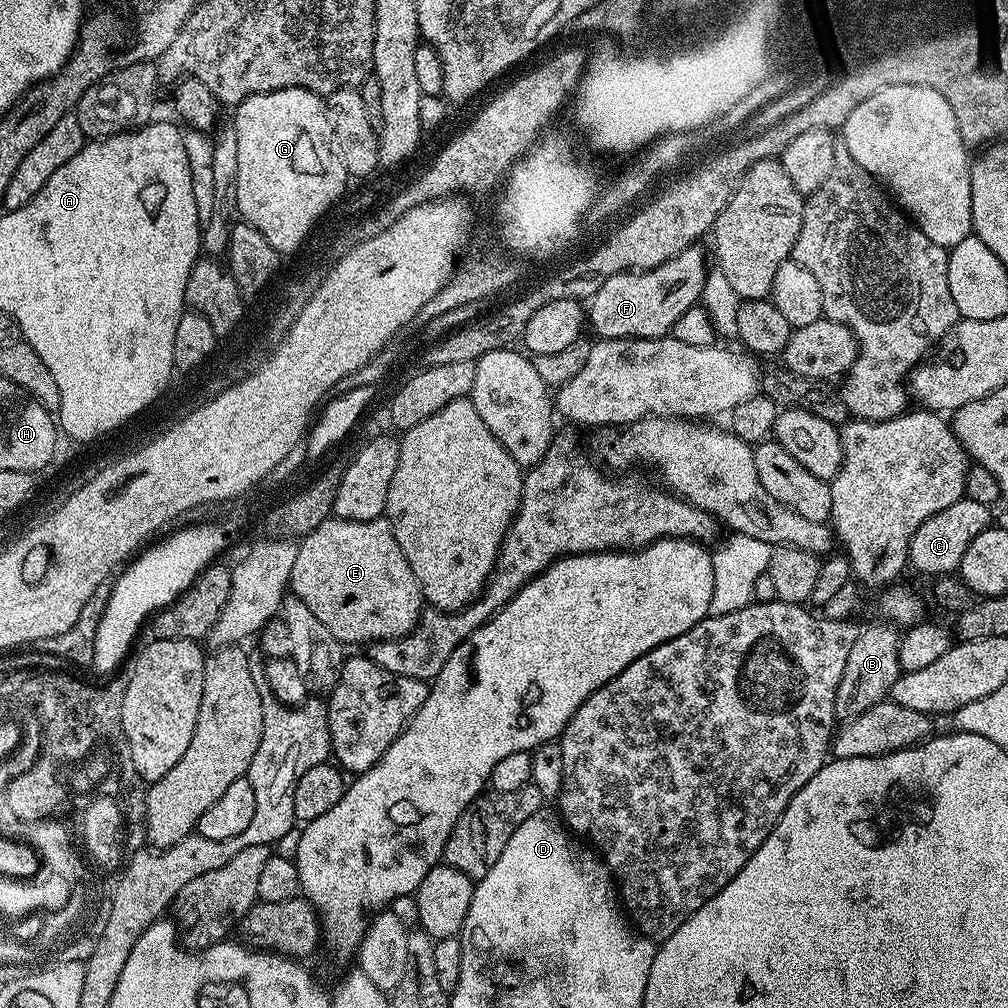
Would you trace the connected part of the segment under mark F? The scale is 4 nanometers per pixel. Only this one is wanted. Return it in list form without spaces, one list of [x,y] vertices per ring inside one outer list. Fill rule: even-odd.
[[[693,246],[653,268],[614,274],[602,282],[587,305],[587,323],[602,340],[667,336],[687,311],[701,303],[709,271],[703,250]]]

